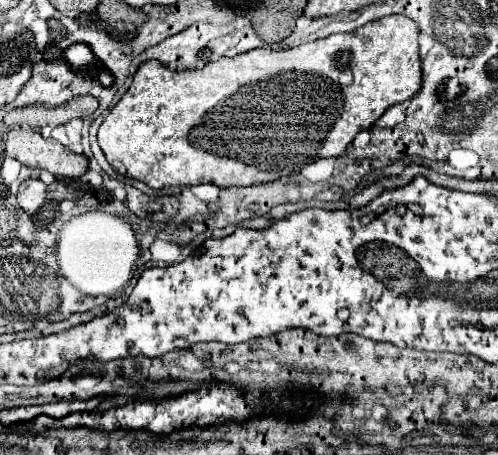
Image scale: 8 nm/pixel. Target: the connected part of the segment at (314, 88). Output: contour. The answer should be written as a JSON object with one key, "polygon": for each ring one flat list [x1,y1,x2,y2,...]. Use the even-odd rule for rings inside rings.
{"polygon":[[386,16,382,22,370,22,354,32,348,34,332,34,324,40,316,40,310,44,302,44,296,48,286,50,270,50,270,48,254,48,250,52,238,54,234,58,220,58,216,62,208,62,204,68,196,70,184,70,184,72,172,72,164,68,156,60,144,62,132,80,132,86,128,92,120,98,120,102,112,108,112,112,106,116,98,130,98,142,104,150,108,162,116,168,118,174,126,174,128,178,142,180,150,188,166,188,166,186,194,186,200,182,212,182,220,188,230,186,254,186,264,184,270,180,278,180,282,176,290,176,298,170,302,170,306,164,318,160,318,158,330,158,340,156,354,140,354,136,362,130,368,130,374,126,374,122,394,104,400,104,404,100,410,100,420,90,420,56,418,56,418,28,416,24,406,16]]}

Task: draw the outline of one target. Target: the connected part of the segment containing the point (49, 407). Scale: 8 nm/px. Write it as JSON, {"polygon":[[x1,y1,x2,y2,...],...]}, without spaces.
{"polygon":[[100,398,88,400,88,402,56,402,56,404,44,404,44,406,32,406,32,418,46,414,50,418,64,418,72,412,84,412,84,408,96,408]]}

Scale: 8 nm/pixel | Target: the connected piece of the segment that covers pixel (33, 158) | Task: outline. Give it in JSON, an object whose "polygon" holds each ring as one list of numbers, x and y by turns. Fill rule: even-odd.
{"polygon":[[18,126,8,132,6,154,24,166,44,168,60,178,80,178,88,170,88,158,80,156,56,140,46,140,38,130]]}

